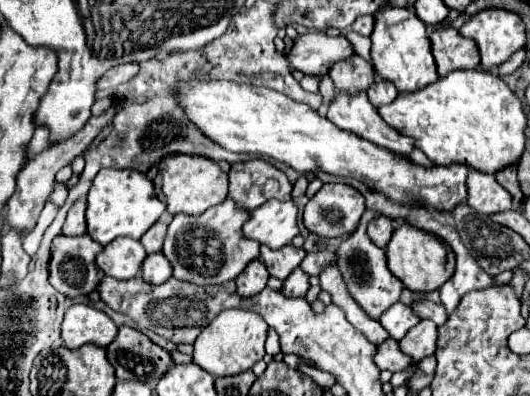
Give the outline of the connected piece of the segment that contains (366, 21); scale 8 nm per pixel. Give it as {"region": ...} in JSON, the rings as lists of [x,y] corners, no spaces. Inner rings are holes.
{"region":[[[358,16],[358,20],[354,20],[352,24],[352,30],[356,30],[362,36],[370,36],[372,28],[374,28],[374,16]]]}

